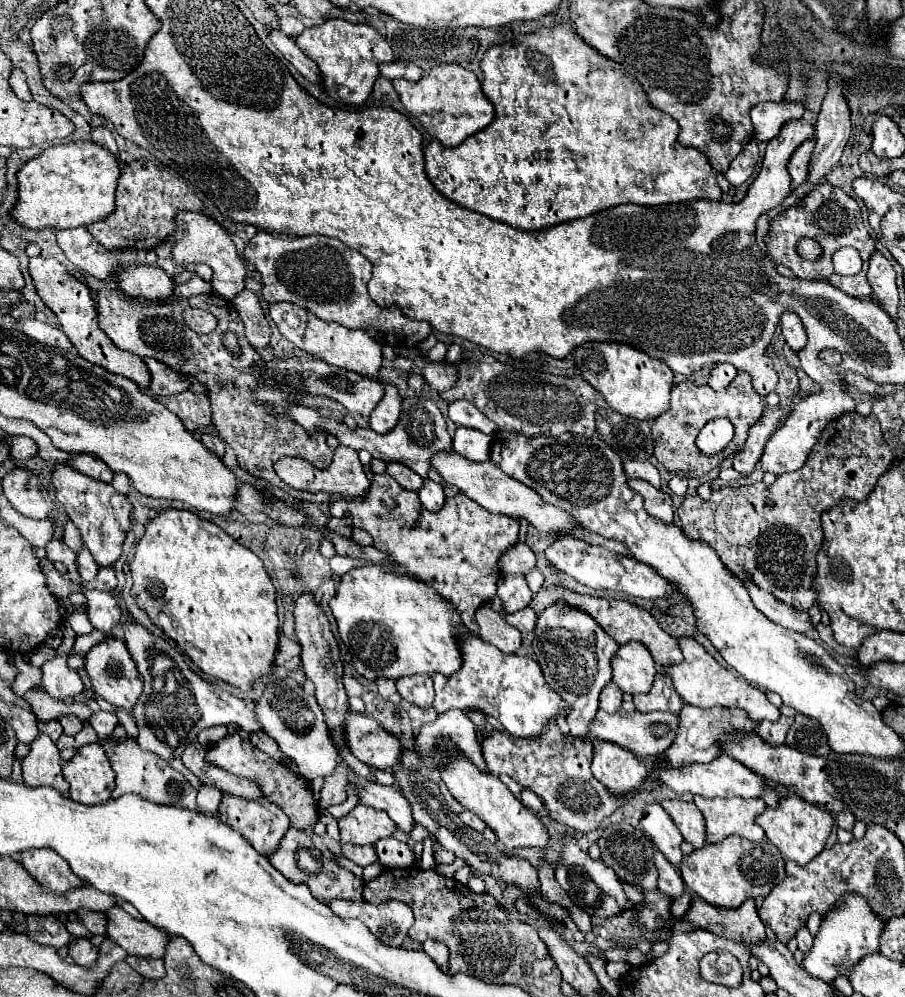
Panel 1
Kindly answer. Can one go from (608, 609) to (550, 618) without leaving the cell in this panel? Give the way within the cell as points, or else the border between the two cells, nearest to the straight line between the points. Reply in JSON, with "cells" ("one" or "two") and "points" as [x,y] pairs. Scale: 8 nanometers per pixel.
{"cells":"two","points":[[538,614],[542,613],[548,606],[556,604],[556,602],[566,602],[566,604],[574,606],[574,608],[585,610],[605,630]]}

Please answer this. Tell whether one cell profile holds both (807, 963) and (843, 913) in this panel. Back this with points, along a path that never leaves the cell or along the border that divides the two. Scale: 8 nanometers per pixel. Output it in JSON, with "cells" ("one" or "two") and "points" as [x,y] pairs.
{"cells":"one","points":[[826,942]]}

